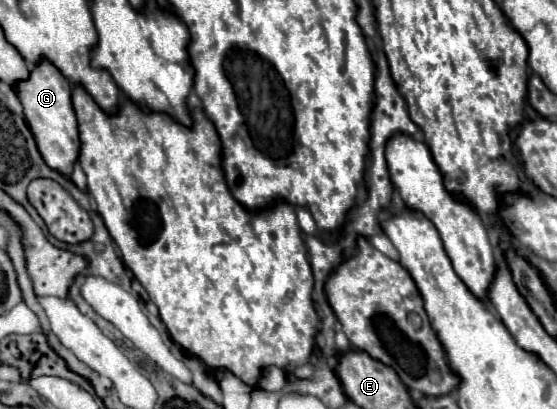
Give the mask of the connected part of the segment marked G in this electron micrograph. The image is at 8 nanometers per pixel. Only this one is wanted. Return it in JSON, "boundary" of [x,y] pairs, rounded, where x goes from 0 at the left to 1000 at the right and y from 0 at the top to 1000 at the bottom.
{"boundary":[[[74,152],[70,161],[56,166],[56,181],[45,200],[31,205],[31,235],[41,254],[48,298],[56,308],[56,323],[66,342],[66,362],[95,416],[102,416],[113,430],[127,430],[135,396],[142,391],[142,303],[131,269],[131,210],[120,191],[110,186],[110,176],[92,161],[88,152]]]}

